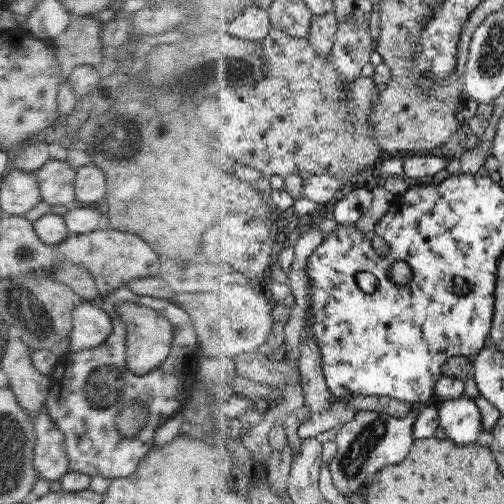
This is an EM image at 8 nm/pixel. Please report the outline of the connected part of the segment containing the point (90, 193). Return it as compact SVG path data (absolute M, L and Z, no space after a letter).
M96 164L76 169L75 195L78 202L98 202L106 197L106 177Z

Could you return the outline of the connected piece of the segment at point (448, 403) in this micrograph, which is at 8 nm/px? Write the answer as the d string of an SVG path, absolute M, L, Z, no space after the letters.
M469 397L447 399L440 404L441 427L458 444L487 442L482 425L482 415L476 403Z

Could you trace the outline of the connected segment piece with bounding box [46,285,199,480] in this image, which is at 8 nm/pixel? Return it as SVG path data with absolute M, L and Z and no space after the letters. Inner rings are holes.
M127 285L101 298L100 307L108 312L112 320L112 332L104 342L92 349L70 351L62 356L50 375L50 395L46 403L50 418L64 434L70 470L88 474L90 477L106 476L110 480L116 477L128 477L136 472L138 463L155 444L153 434L156 428L172 418L174 414L184 411L193 393L199 389L196 375L199 352L193 326L184 328L173 326L176 332L180 330L188 332L188 338L186 334L180 336L180 344L176 344L176 350L172 350L174 360L180 360L180 364L170 364L170 358L168 358L168 362L162 363L161 366L142 376L128 370L127 327L117 310L118 304L124 304L124 302L140 302L140 296L132 292ZM132 400L137 400L149 407L152 417L147 431L143 431L142 436L128 438L118 432L116 415L126 403Z

